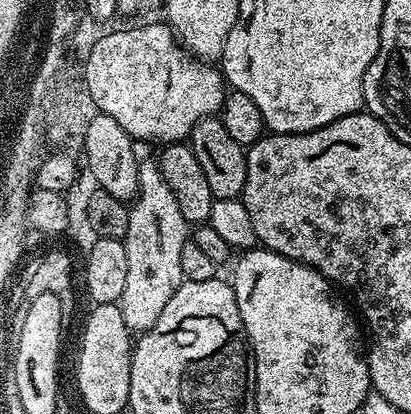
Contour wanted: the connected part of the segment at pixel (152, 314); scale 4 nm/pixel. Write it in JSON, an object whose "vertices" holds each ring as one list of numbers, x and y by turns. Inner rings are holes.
{"vertices":[[140,161,139,190,129,206,129,232,122,238,125,244,125,292,117,303,125,316,127,329,142,332,153,328,165,304,173,300,173,292,184,282,181,272,181,248,189,240,189,224,177,208,169,184,154,161]]}

